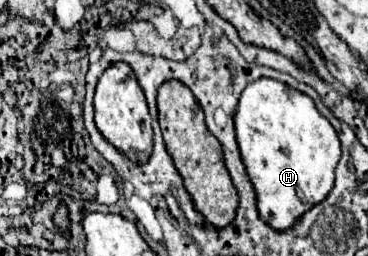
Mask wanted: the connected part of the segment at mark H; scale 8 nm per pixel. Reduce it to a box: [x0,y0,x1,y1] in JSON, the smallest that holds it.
[235,78,341,232]

